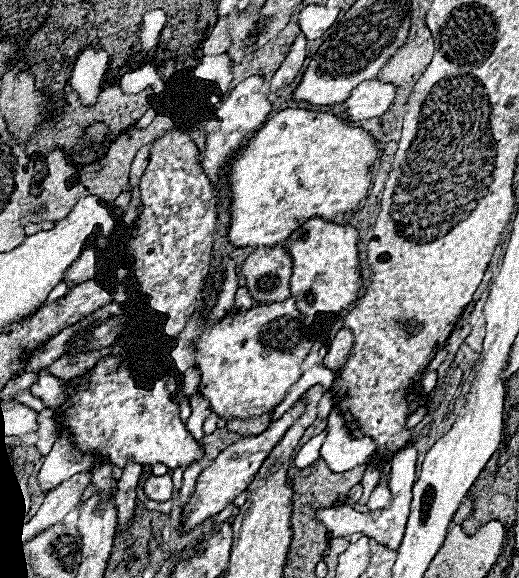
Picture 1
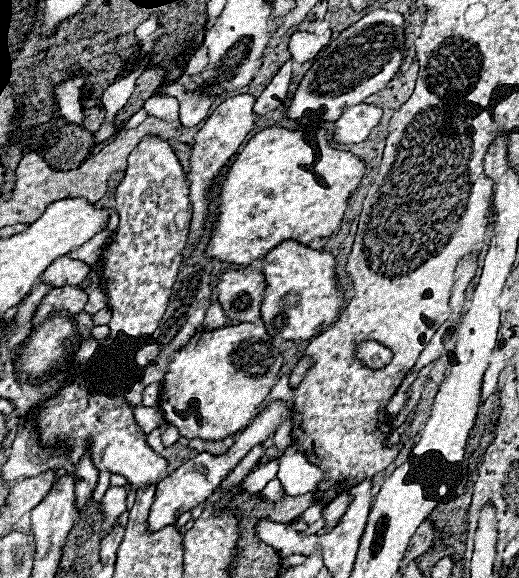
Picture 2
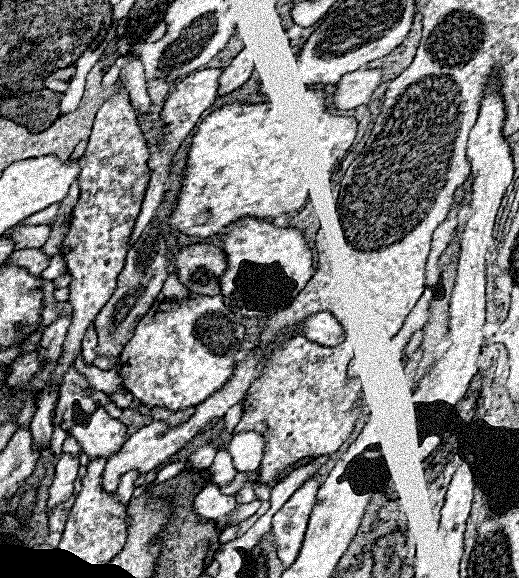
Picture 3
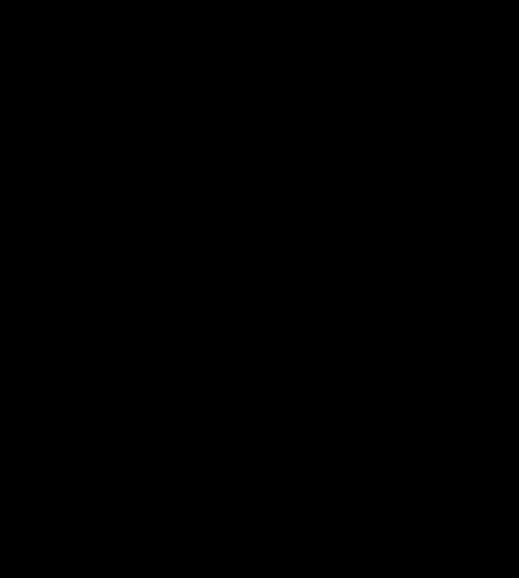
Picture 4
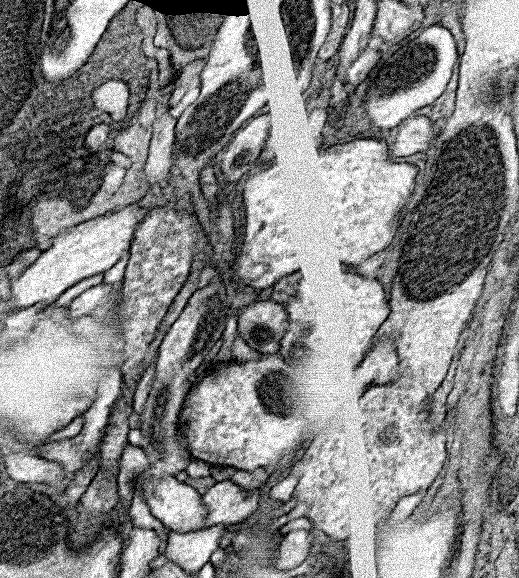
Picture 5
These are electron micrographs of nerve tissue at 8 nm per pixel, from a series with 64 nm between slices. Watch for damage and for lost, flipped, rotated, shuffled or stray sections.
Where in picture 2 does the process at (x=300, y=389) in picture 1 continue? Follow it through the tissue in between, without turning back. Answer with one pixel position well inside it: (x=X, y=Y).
(x=281, y=391)

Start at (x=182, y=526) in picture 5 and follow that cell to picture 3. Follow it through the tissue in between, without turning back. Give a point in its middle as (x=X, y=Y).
(x=98, y=435)

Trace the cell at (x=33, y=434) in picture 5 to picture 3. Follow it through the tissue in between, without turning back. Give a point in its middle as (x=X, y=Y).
(x=9, y=309)

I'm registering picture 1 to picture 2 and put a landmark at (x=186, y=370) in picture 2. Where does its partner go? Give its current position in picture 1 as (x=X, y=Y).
(x=221, y=355)

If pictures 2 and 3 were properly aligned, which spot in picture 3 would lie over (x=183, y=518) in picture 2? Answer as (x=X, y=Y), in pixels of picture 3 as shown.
(x=131, y=485)

